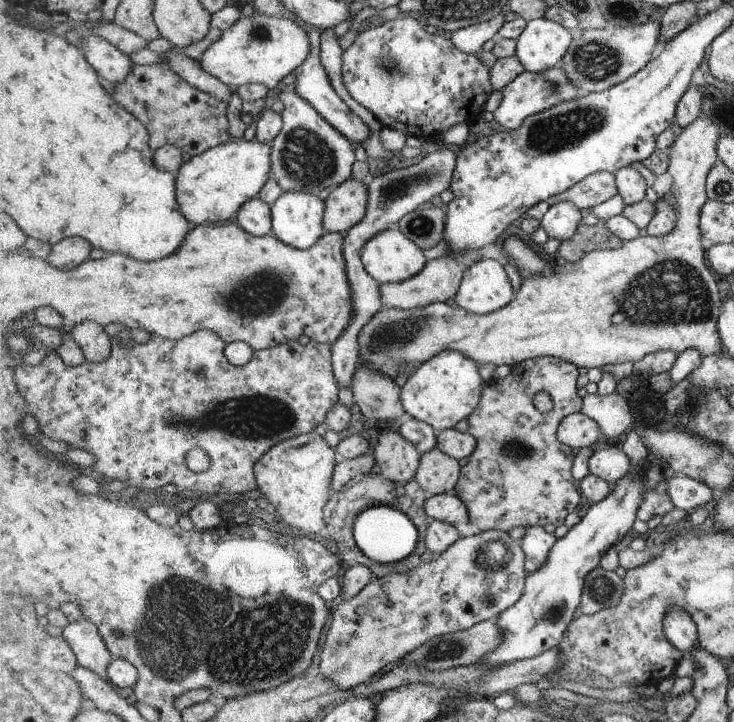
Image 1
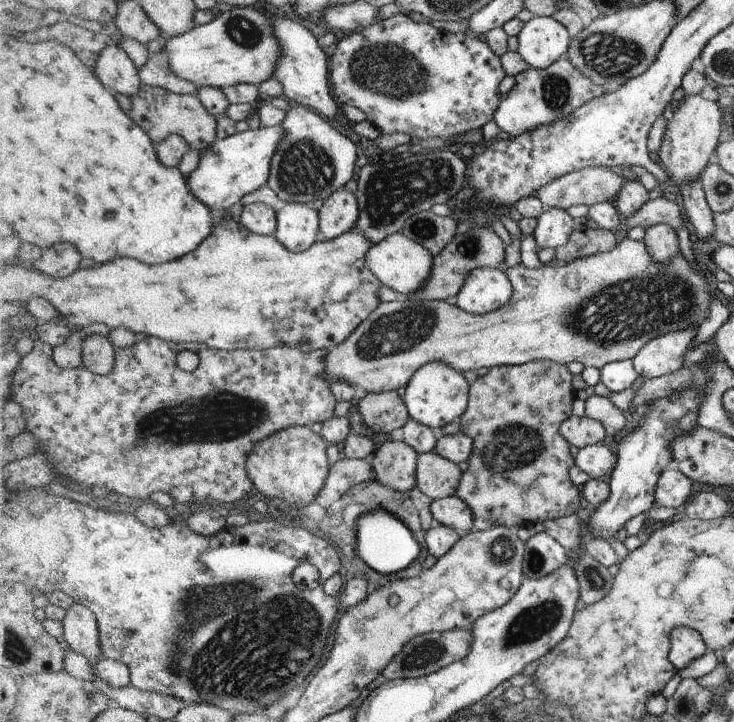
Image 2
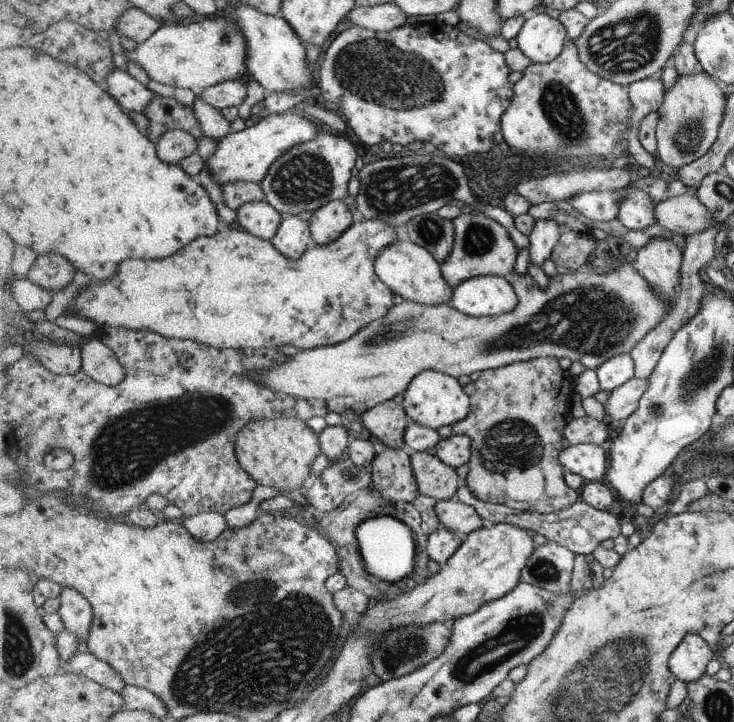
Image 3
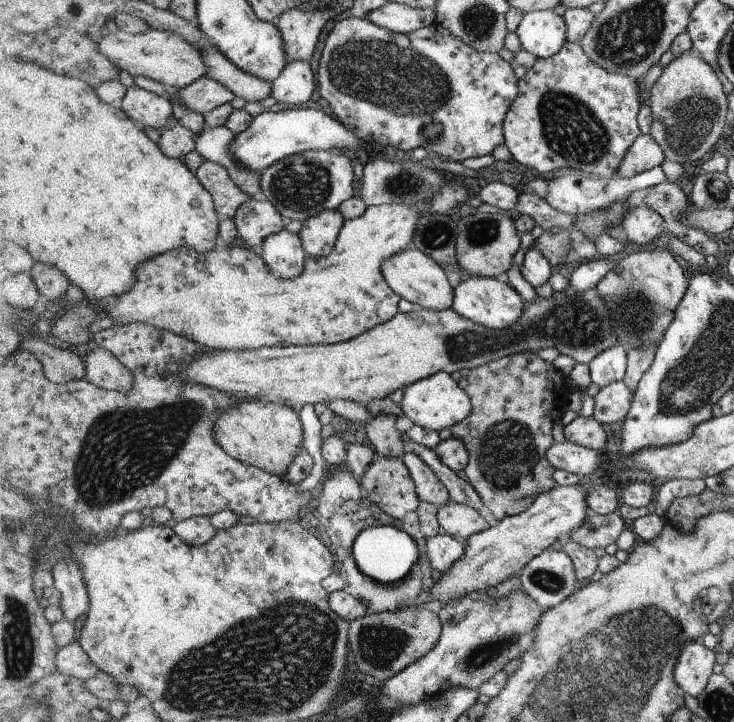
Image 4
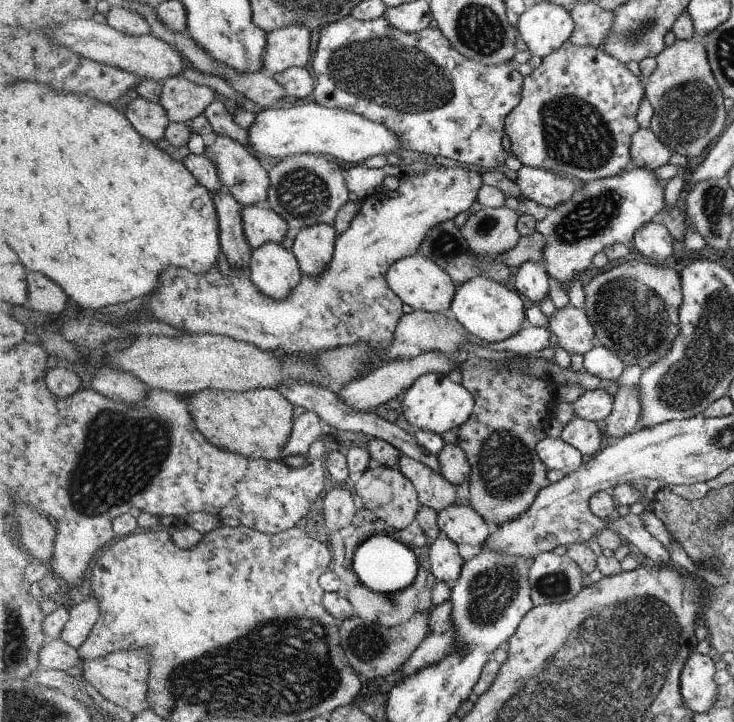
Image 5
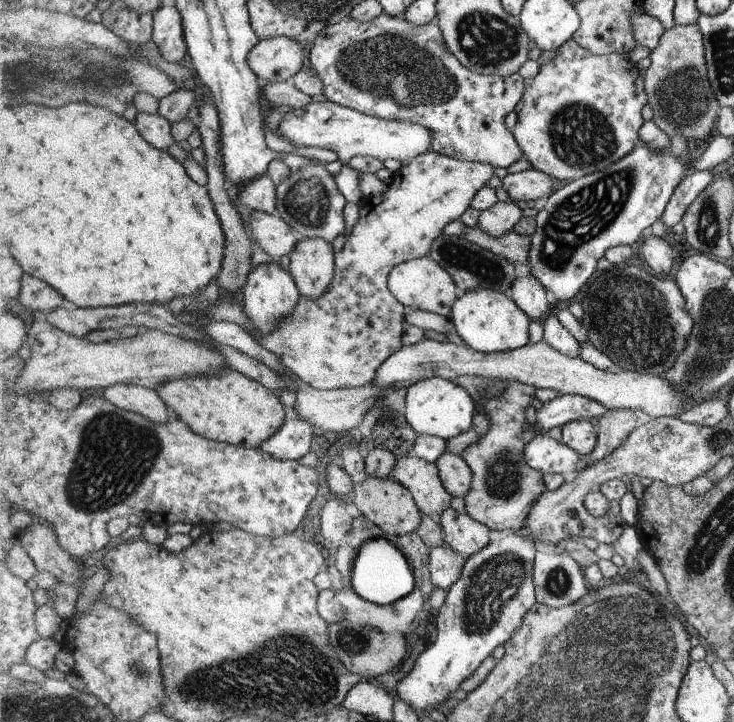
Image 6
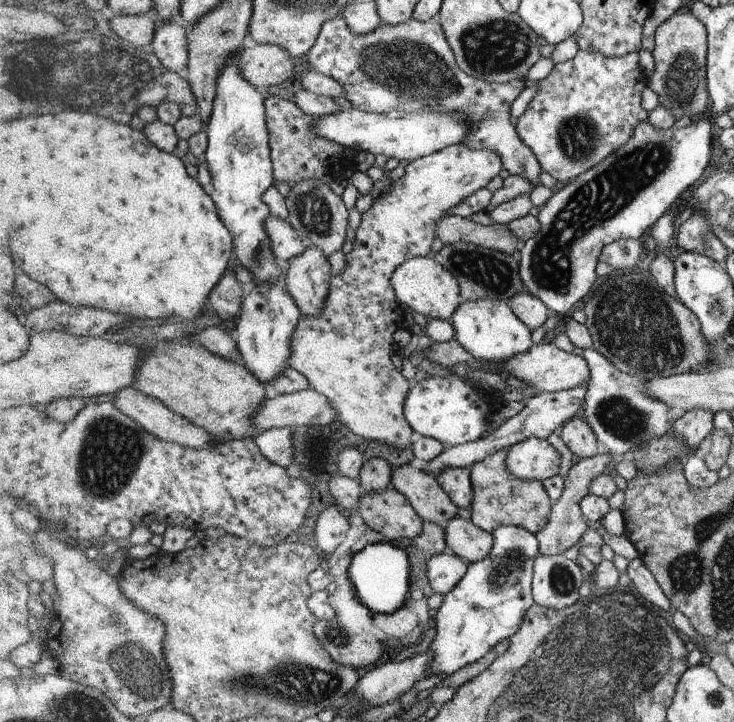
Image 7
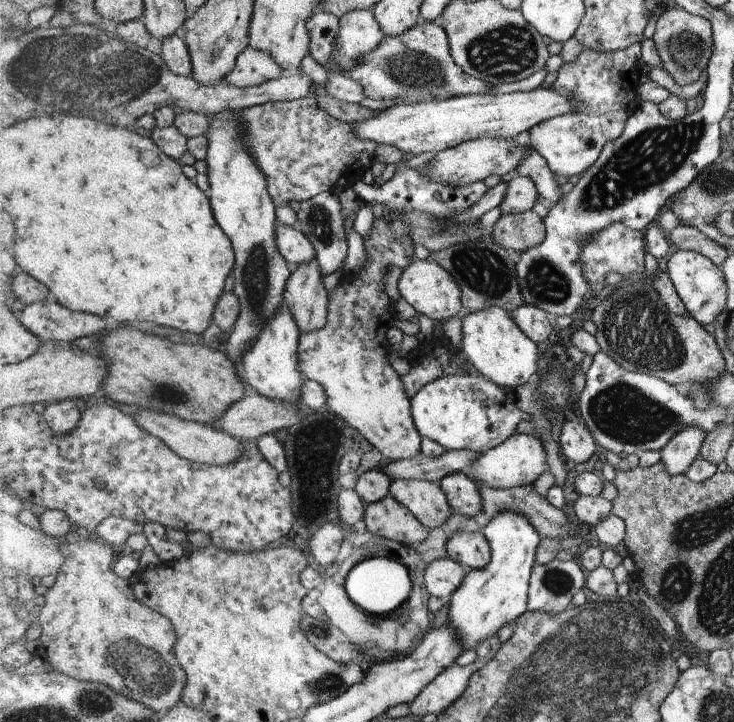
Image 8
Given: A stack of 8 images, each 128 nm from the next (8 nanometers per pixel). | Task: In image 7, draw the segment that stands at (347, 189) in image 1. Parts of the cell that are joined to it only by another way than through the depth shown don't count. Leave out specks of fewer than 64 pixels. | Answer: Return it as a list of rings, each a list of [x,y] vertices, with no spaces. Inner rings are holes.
[[[308,246],[289,260],[285,279],[289,293],[301,309],[302,317],[321,314],[331,281],[330,263],[323,250]]]

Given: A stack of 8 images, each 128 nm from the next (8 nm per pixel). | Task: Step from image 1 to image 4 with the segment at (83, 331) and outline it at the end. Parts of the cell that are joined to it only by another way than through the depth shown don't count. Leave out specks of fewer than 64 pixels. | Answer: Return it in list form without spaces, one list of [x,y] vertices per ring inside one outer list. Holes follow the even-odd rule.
[[[97,346],[87,358],[87,378],[109,391],[129,391],[135,374],[126,363],[106,347]]]

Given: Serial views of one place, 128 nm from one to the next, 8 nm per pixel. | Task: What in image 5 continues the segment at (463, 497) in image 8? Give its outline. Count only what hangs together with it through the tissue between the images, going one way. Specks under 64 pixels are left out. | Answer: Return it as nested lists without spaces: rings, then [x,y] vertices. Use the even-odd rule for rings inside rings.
[[[446,444],[437,455],[441,476],[455,487],[470,480],[471,466],[466,454],[455,444]]]

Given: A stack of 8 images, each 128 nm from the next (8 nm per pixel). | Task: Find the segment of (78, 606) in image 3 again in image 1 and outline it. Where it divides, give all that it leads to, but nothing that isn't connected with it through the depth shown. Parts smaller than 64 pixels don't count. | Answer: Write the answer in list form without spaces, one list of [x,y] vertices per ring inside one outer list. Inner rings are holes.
[[[82,618],[77,623],[70,623],[64,629],[63,636],[76,651],[80,665],[92,669],[111,683],[109,668],[113,665],[115,658],[97,624],[88,618]]]

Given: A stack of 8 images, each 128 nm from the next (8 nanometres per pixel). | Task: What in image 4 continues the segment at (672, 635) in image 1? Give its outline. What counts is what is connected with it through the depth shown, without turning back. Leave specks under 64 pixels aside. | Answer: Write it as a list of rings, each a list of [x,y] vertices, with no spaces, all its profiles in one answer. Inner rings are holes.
[[[689,641],[680,650],[682,662],[678,662],[678,686],[686,694],[698,698],[713,676],[712,668],[716,662],[714,651],[708,649],[702,641]]]

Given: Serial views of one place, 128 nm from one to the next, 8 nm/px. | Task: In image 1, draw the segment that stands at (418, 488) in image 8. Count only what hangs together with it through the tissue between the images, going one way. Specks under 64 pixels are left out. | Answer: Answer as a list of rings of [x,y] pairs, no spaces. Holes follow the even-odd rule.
[[[436,446],[422,454],[414,479],[430,496],[434,496],[453,492],[460,474],[458,459],[452,458]]]

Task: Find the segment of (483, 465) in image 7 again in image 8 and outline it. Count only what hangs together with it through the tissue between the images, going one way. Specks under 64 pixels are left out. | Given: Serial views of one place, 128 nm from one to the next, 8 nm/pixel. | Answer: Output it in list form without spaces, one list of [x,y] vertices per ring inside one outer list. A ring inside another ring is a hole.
[[[480,483],[477,484],[481,496],[481,512],[488,520],[497,517],[498,514],[504,511],[516,511],[519,515],[526,515],[526,518],[532,522],[532,526],[538,530],[543,537],[560,537],[564,538],[574,536],[574,526],[568,522],[568,517],[563,509],[559,509],[551,505],[546,497],[542,497],[536,493],[533,485],[526,485],[525,487],[512,487],[509,489],[495,489],[488,485]]]

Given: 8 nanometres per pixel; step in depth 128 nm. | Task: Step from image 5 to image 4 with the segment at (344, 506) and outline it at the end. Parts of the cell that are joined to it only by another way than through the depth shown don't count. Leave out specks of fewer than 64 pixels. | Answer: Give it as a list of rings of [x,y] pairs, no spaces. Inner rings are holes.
[[[349,468],[334,472],[322,486],[322,494],[315,503],[322,519],[327,520],[328,517],[336,514],[340,510],[342,504],[350,502],[350,500],[358,500],[364,497],[364,490],[361,482],[354,476]]]

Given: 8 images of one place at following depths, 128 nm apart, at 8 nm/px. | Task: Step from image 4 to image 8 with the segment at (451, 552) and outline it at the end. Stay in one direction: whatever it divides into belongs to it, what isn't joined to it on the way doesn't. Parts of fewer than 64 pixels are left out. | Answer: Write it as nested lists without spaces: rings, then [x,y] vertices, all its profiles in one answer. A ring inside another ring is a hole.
[[[450,557],[441,558],[427,564],[424,584],[432,596],[448,600],[464,581],[466,568]]]

